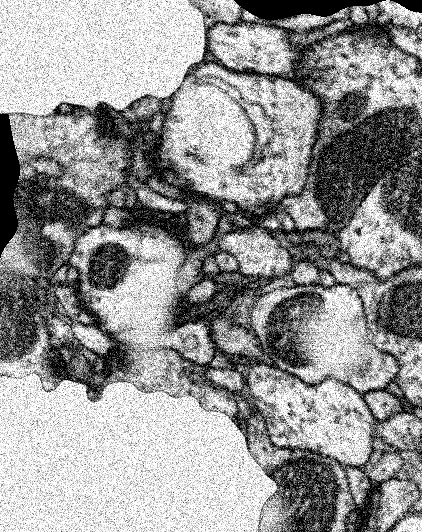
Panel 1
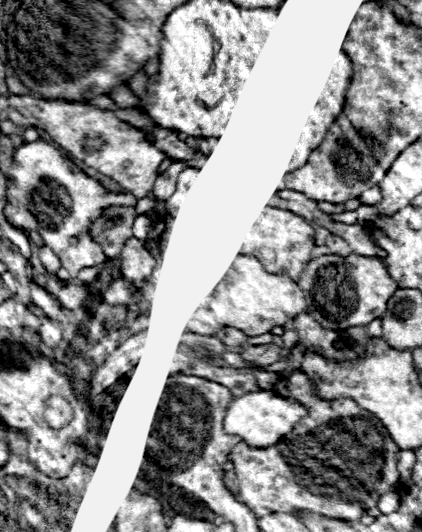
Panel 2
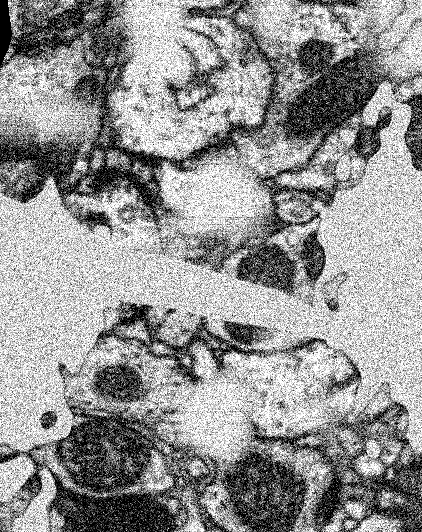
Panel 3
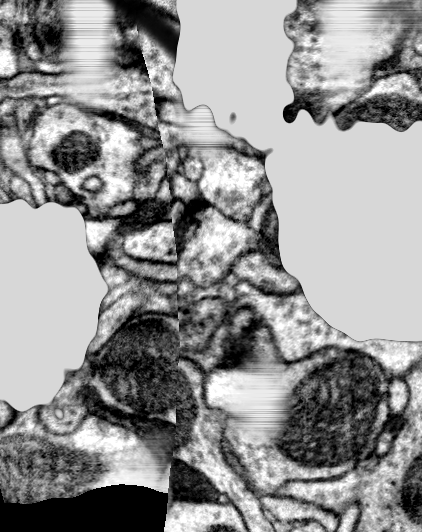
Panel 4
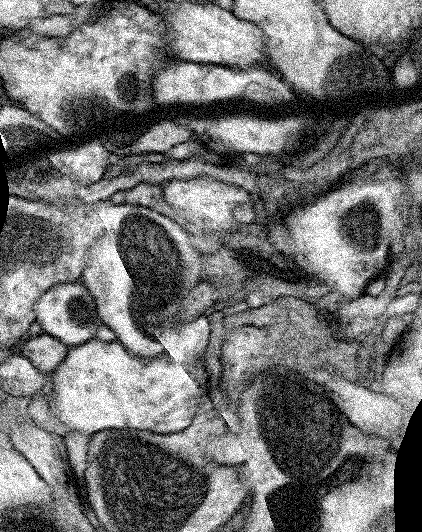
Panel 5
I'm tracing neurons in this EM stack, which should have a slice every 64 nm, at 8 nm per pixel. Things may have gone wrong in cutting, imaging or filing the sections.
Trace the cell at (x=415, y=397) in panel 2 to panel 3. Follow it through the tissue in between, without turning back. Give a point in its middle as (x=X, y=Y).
(x=284, y=392)

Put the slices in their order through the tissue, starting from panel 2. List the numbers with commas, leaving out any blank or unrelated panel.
2, 4, 5, 1, 3

